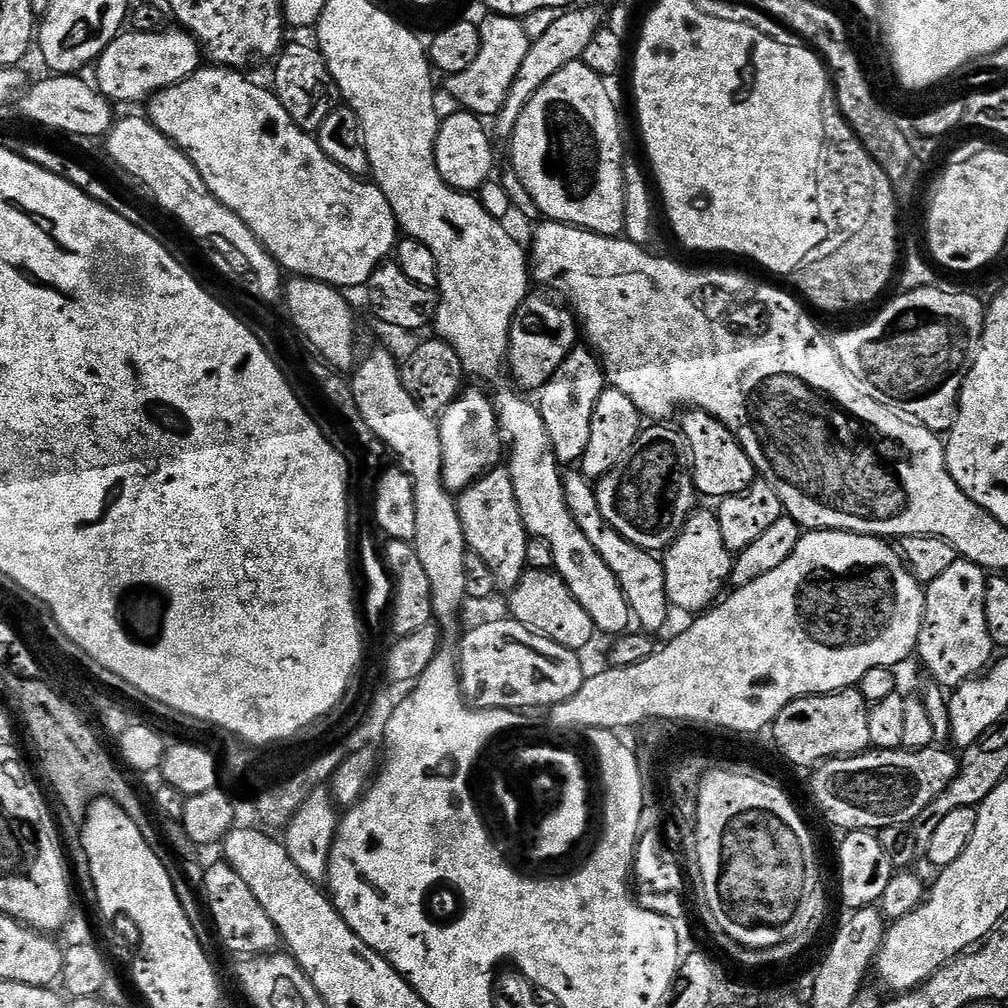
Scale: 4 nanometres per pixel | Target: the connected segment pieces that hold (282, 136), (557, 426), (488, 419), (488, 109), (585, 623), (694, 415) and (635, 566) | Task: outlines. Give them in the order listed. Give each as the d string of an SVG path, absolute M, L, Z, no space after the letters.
M202 66L190 78L186 78L166 90L155 92L147 101L146 116L166 138L172 140L181 151L187 153L213 192L214 198L218 198L218 202L222 202L230 210L234 210L234 214L238 214L238 218L242 218L242 222L246 222L246 226L250 226L250 230L254 230L258 242L262 242L262 246L277 260L285 273L292 276L305 276L311 280L329 284L331 288L363 289L378 265L385 263L395 253L398 243L396 215L392 212L386 194L382 194L382 190L375 182L369 182L359 176L352 176L346 170L342 170L342 166L338 166L333 160L330 160L321 150L319 139L315 135L302 131L290 118L290 114L286 114L286 110L280 99L276 97L275 91L268 89L267 92L262 85L247 80L244 75L243 71L235 68Z
M577 346L571 354L554 370L554 374L539 389L538 407L542 414L542 422L546 422L546 430L554 442L554 450L561 461L579 461L590 442L590 422L594 414L594 406L606 387L604 366L599 356L588 346Z
M470 388L461 391L452 406L438 418L444 455L444 482L448 485L448 491L453 494L463 492L484 473L491 472L501 463L500 455L503 452L505 455L506 452L506 440L502 435L493 397Z
M485 15L480 24L480 49L478 58L466 70L457 76L447 77L448 92L457 100L463 111L481 118L496 118L504 107L507 95L514 86L514 80L526 61L527 52L533 41L524 29L523 19L515 16Z
M529 570L525 572L522 582L511 593L512 612L511 619L517 620L522 626L558 642L558 646L566 646L566 650L580 654L583 648L598 636L590 614L582 608L578 598L568 589L562 577L555 571L538 572Z
M688 410L679 417L679 420L679 431L683 432L684 441L687 442L688 448L692 451L694 483L696 491L701 497L737 496L747 492L751 484L756 483L758 473L754 462L748 457L736 435L722 422L718 422L718 418L705 412Z
M565 471L563 478L564 493L570 514L574 518L574 522L578 522L582 534L586 534L586 538L590 538L590 546L594 546L594 550L598 550L598 554L602 554L602 562L606 562L606 566L610 566L614 578L618 578L628 599L628 605L632 608L635 623L649 634L660 634L664 623L668 620L668 612L670 613L666 592L666 574L661 557L644 548L634 546L634 542L622 538L622 534L618 534L618 530L614 530L614 526L610 526L610 522L606 522L606 518L602 518L602 510L598 506L593 481L583 471Z

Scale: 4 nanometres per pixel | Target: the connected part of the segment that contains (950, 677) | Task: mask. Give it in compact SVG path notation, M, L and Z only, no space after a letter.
M957 558L950 570L934 578L934 582L924 588L924 625L916 643L915 655L920 656L925 670L932 675L931 679L945 690L955 690L960 684L981 675L993 663L994 645L990 638L990 626L986 626L986 586L989 579L985 569L969 560Z

